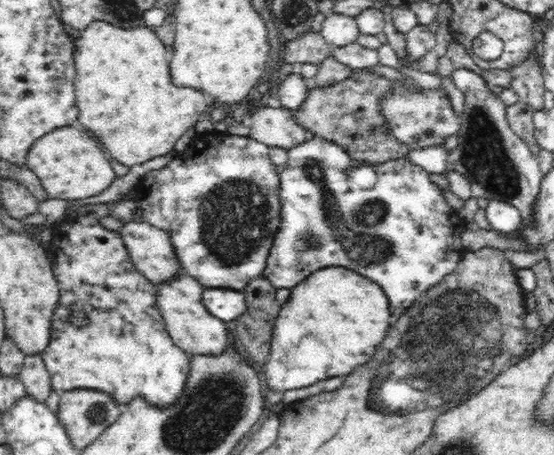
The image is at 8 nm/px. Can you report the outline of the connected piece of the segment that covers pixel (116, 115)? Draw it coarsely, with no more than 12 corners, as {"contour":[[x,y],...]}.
{"contour":[[146,25],[74,39],[79,126],[124,166],[208,112]]}

